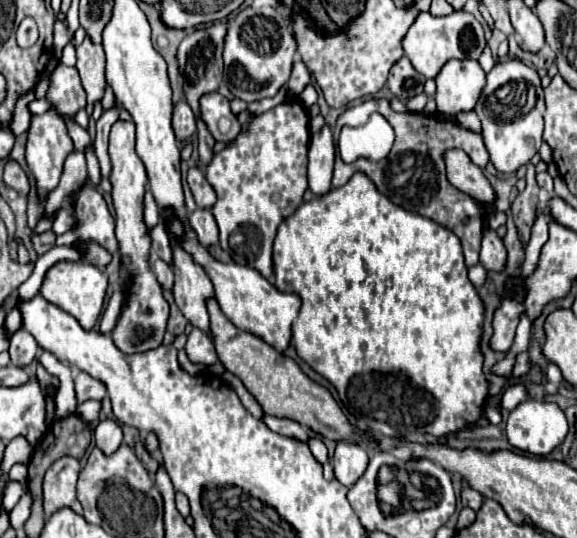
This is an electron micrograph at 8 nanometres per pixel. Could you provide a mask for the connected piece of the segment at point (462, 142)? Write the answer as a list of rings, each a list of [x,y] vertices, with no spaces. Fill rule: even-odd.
[[[369,99],[363,101],[359,105],[349,107],[339,119],[337,125],[333,129],[333,135],[337,139],[339,131],[343,125],[347,123],[367,123],[371,113],[381,113],[393,127],[395,131],[395,143],[391,153],[381,159],[381,161],[369,161],[369,159],[357,159],[355,163],[347,165],[341,161],[341,157],[337,155],[335,159],[335,171],[333,171],[333,187],[341,187],[345,185],[353,173],[363,171],[367,173],[373,183],[377,185],[377,189],[389,197],[395,205],[419,213],[423,217],[433,219],[435,223],[451,229],[463,245],[463,255],[465,255],[465,265],[473,267],[479,263],[479,247],[481,247],[481,211],[477,207],[477,203],[467,195],[461,193],[459,189],[455,189],[447,177],[445,177],[445,163],[443,163],[443,151],[447,149],[463,149],[467,151],[467,155],[473,159],[473,163],[477,163],[479,167],[485,167],[489,161],[489,153],[485,149],[483,137],[479,133],[471,133],[467,129],[463,129],[459,123],[453,121],[439,121],[433,119],[431,115],[417,115],[417,113],[395,113],[389,107],[387,99]]]

